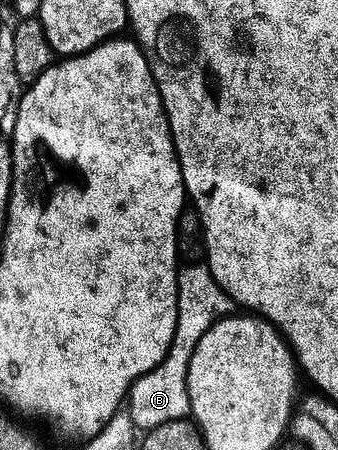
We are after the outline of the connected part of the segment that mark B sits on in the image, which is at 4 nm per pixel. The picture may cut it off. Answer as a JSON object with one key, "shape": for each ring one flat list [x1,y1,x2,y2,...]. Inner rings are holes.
{"shape":[[204,264,189,265,180,270,177,274,177,326,175,327,175,335,165,358,147,375,143,375,135,382,128,398,127,412,133,420,134,430,140,431,142,434,149,434,164,424,175,423,190,416,189,412,189,392,187,391,187,371,191,367,191,359,195,355,195,347,199,347,199,339,203,339,203,335,207,335,207,331,211,331,211,327,215,327,217,321,221,321,224,317,230,316,234,312,235,302,229,298,227,294,219,287,219,283,215,283,215,279,210,275,208,268]]}

